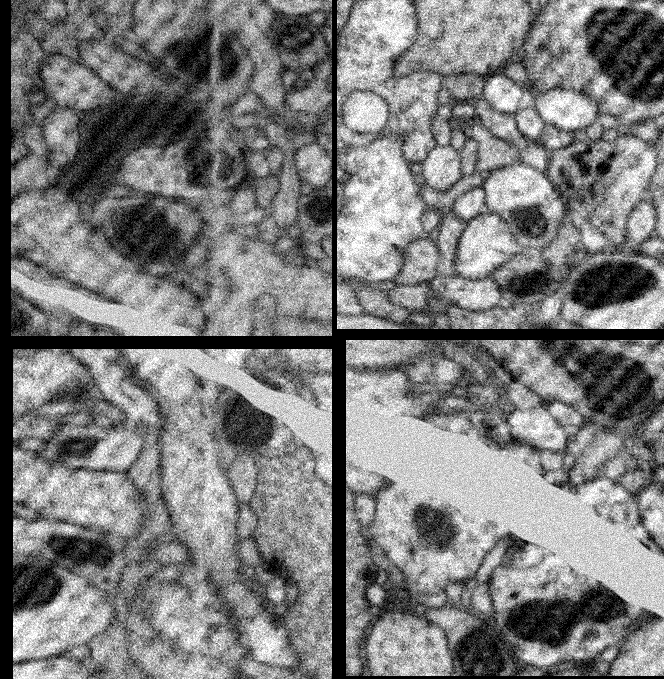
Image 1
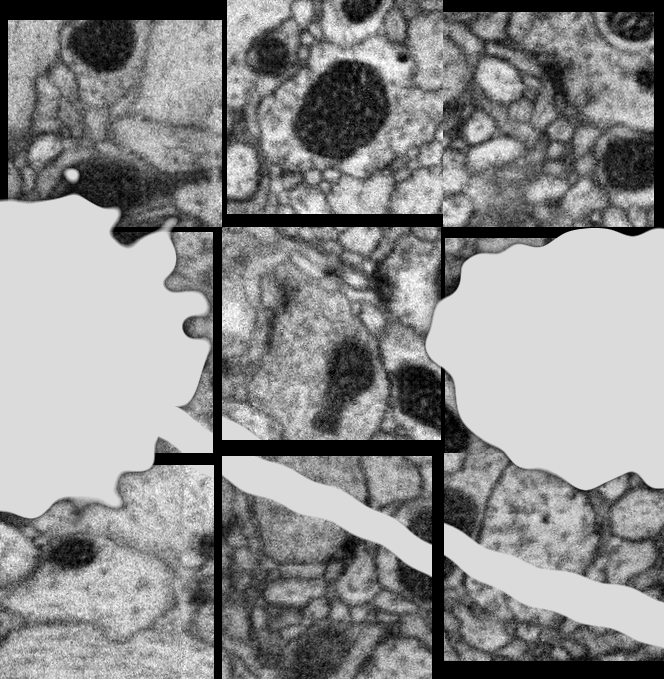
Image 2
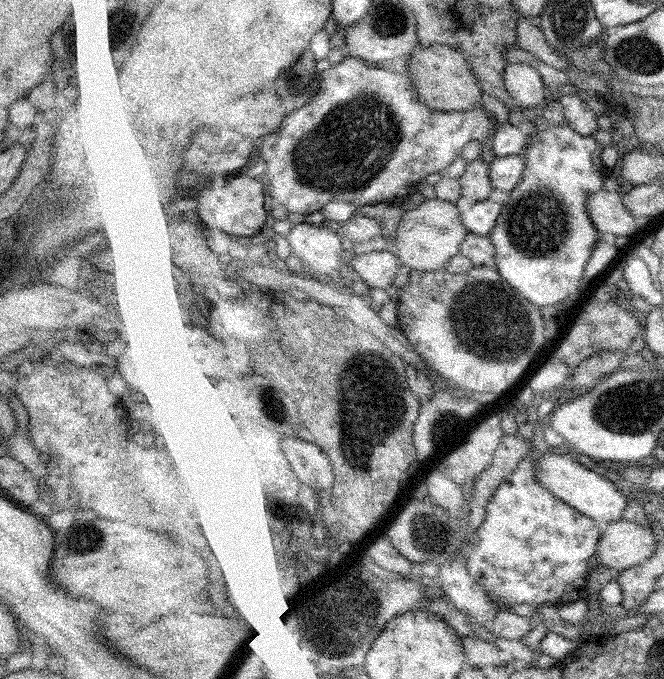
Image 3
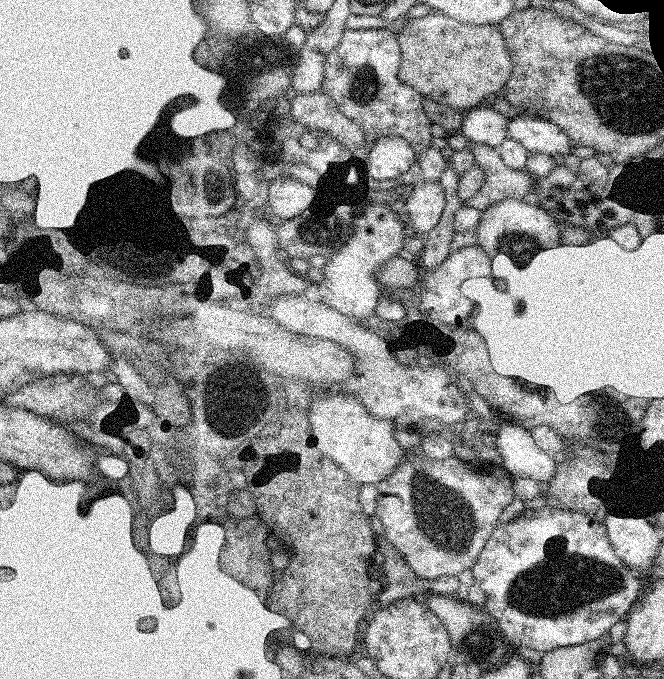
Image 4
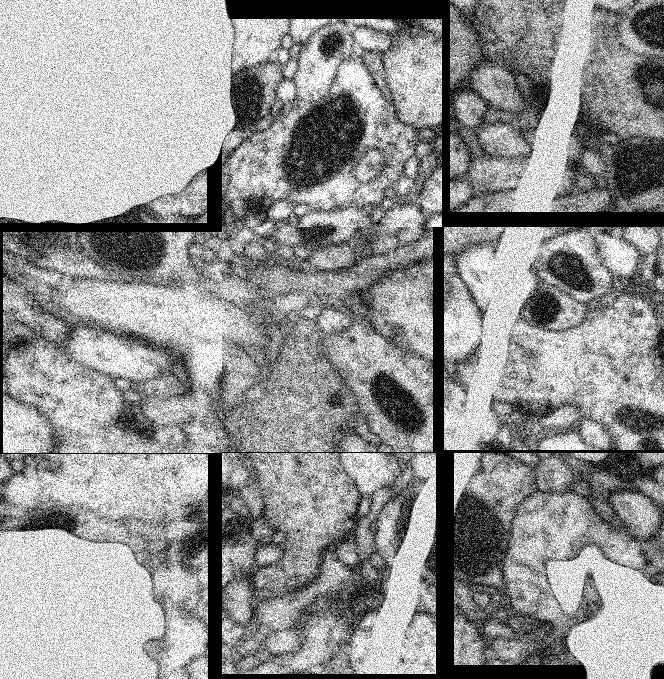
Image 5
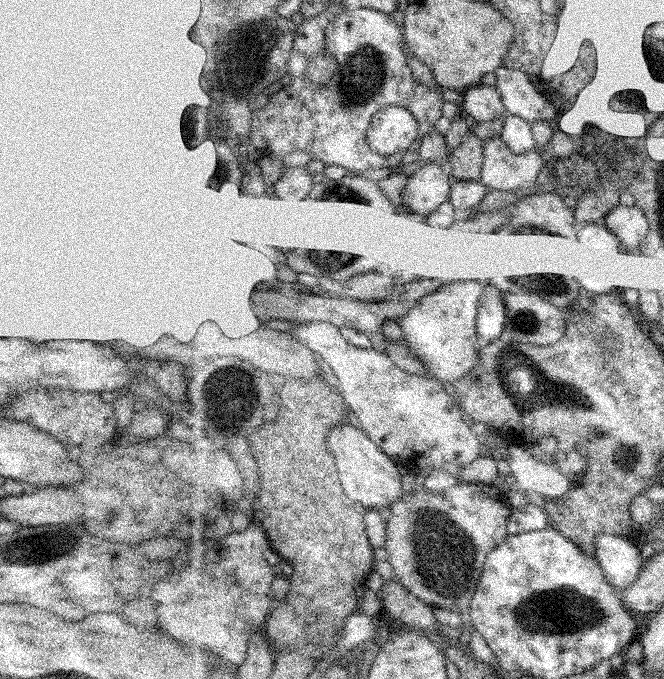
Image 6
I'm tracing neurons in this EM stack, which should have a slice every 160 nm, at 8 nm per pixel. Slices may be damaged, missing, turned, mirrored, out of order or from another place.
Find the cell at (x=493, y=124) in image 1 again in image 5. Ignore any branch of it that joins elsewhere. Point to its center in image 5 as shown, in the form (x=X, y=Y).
(x=498, y=174)

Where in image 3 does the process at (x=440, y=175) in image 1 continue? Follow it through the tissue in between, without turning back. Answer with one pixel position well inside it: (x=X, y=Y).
(x=431, y=236)

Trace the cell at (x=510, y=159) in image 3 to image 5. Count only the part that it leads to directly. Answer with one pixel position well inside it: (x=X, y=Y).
(x=502, y=141)

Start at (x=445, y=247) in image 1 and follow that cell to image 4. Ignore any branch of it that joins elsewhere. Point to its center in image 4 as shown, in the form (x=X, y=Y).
(x=441, y=241)

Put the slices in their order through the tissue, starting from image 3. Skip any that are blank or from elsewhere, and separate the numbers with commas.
3, 2, 5, 6, 4, 1

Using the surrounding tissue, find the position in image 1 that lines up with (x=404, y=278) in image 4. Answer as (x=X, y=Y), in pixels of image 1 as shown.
(x=416, y=252)

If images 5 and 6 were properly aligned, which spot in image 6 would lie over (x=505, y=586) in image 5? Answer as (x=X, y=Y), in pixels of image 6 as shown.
(x=472, y=620)

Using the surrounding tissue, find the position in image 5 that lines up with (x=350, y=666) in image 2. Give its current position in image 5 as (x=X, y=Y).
(x=347, y=633)

